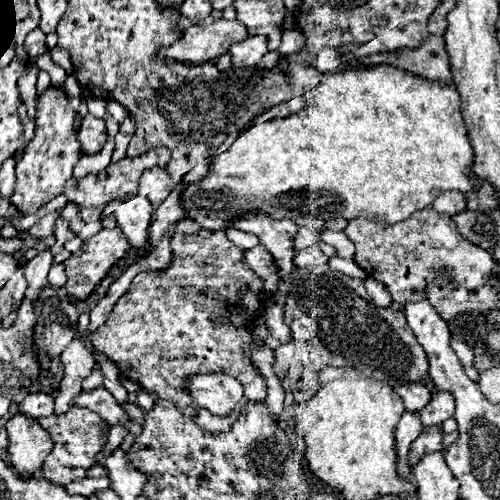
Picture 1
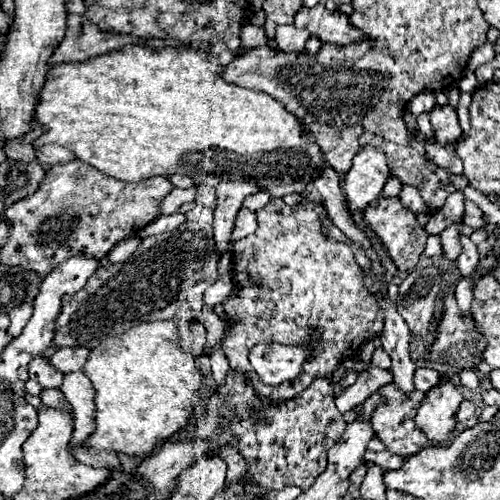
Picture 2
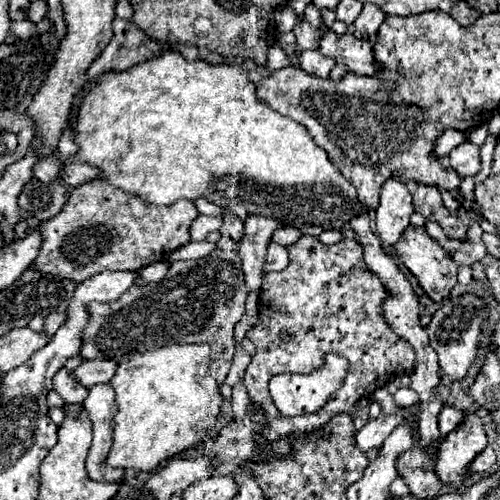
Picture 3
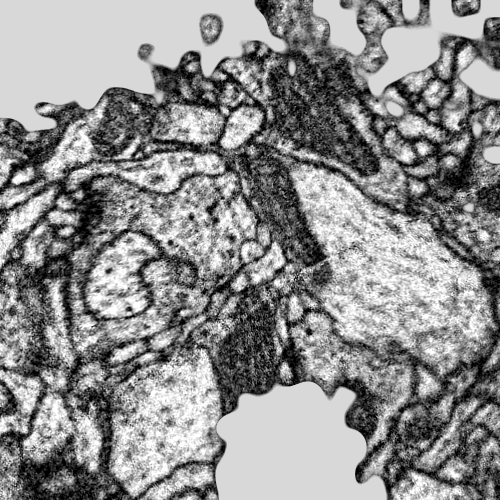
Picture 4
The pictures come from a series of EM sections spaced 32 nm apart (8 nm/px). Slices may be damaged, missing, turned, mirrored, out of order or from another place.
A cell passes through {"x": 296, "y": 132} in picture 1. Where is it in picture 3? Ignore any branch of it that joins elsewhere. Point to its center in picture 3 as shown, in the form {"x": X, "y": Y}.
{"x": 173, "y": 128}

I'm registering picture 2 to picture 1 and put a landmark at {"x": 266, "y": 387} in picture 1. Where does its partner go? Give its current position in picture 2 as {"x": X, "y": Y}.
{"x": 226, "y": 348}

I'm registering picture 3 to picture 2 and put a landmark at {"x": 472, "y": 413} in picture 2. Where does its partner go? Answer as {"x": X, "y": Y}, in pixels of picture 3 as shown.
{"x": 492, "y": 464}

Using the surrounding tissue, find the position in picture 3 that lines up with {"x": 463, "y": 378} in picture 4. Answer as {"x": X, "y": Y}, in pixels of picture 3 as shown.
{"x": 69, "y": 137}

